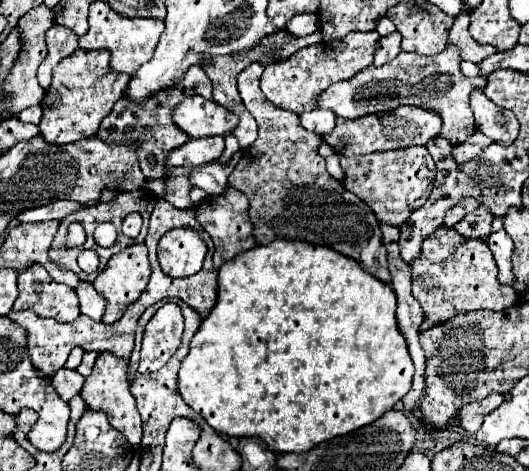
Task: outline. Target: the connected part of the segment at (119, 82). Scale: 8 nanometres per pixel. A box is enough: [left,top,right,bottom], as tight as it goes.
[39,49,129,143]

